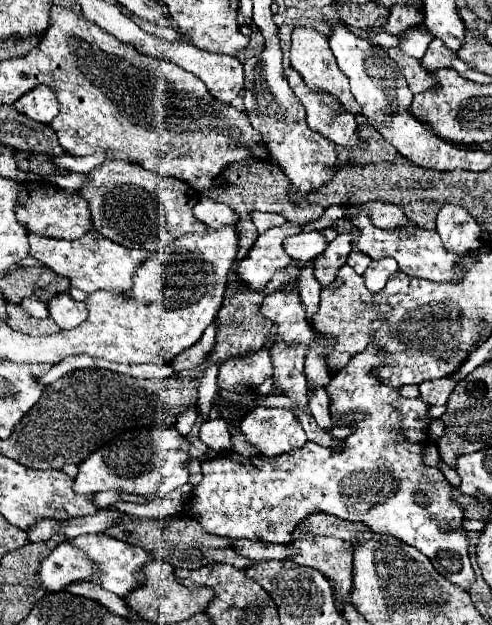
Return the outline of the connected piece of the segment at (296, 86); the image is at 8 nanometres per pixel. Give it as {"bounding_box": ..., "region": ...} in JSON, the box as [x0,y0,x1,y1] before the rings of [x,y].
{"bounding_box":[285,68,361,146],"region":[[[293,68],[285,70],[285,78],[293,90],[293,94],[299,98],[299,102],[307,110],[307,124],[313,130],[319,130],[321,134],[327,134],[335,144],[341,146],[361,146],[361,138],[357,134],[359,124],[355,122],[353,114],[335,114],[337,102],[331,100],[329,94],[313,94]]]}

